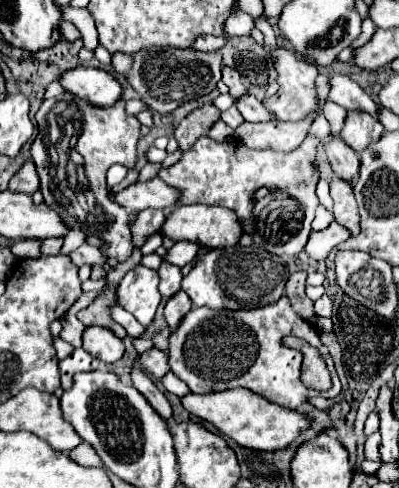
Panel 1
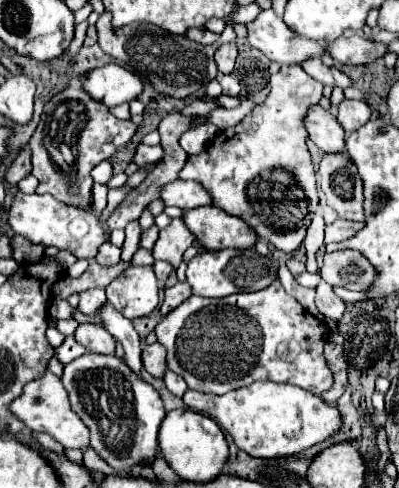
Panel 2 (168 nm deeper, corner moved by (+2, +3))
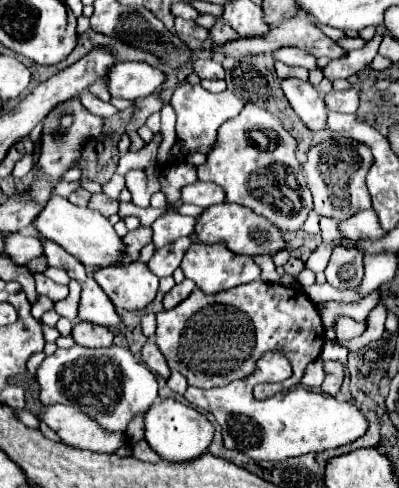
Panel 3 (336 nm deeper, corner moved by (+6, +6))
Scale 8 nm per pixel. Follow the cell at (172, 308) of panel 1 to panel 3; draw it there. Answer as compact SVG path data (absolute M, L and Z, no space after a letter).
M184 280L184 282L176 284L168 294L164 294L164 300L162 300L164 302L164 308L170 310L170 308L178 306L194 288L196 288L196 284L192 284L192 280Z

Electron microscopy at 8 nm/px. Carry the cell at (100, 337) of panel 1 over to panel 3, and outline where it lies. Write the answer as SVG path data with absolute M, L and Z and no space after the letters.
M78 322L72 328L72 338L80 346L104 348L104 346L112 346L112 338L114 336L112 336L112 332L106 326L92 324L92 322Z

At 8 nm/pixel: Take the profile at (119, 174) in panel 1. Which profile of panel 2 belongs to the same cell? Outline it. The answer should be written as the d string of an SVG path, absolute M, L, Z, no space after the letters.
M108 160L100 162L91 171L91 176L96 183L105 184L113 176L112 165Z

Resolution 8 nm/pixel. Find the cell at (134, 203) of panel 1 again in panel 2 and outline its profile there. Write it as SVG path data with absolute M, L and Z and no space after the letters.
M176 179L168 183L168 187L162 187L160 199L164 201L164 205L176 205L182 209L212 205L212 197L206 193L206 189L200 183L182 181L182 179Z

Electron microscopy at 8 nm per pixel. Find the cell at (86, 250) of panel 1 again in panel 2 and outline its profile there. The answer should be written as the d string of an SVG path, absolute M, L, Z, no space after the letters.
M108 241L108 243L104 243L102 247L100 247L100 251L98 251L98 255L96 255L96 261L100 263L100 265L114 265L121 256L121 248L116 247Z

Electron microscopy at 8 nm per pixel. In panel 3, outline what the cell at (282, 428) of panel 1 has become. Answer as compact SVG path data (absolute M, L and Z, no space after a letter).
M267 352L256 363L256 372L248 378L234 380L224 388L188 388L184 398L202 410L208 410L222 428L224 446L228 450L238 450L252 460L286 460L292 456L302 456L308 452L322 452L328 448L338 448L354 442L368 428L362 412L350 404L340 402L330 394L320 390L292 388L280 392L268 400L256 400L252 396L254 386L260 383L276 383L289 378L292 367L283 354Z

